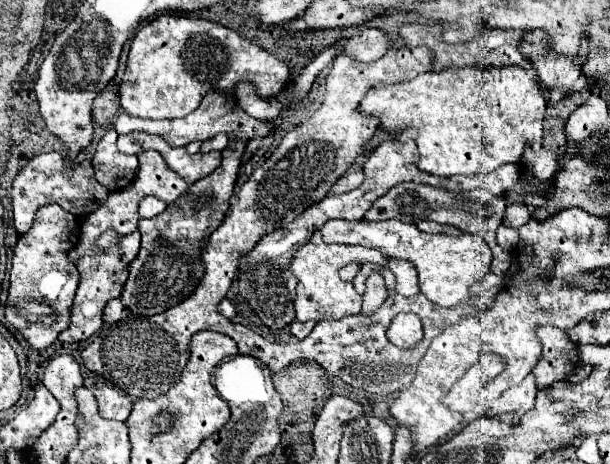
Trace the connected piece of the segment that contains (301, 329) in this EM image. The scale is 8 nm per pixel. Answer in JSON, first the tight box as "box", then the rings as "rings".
{"box":[290,320,316,340],"rings":[[[294,320],[294,322],[290,324],[290,332],[292,332],[298,340],[302,340],[302,338],[306,338],[306,336],[312,332],[314,326],[316,326],[314,322],[300,322],[300,320]]]}

